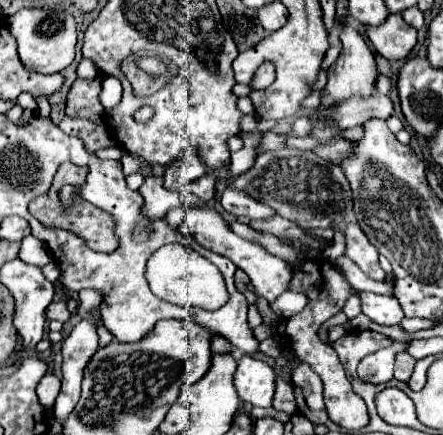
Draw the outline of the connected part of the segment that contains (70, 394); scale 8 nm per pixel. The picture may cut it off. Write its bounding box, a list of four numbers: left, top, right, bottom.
[52,306,100,418]

